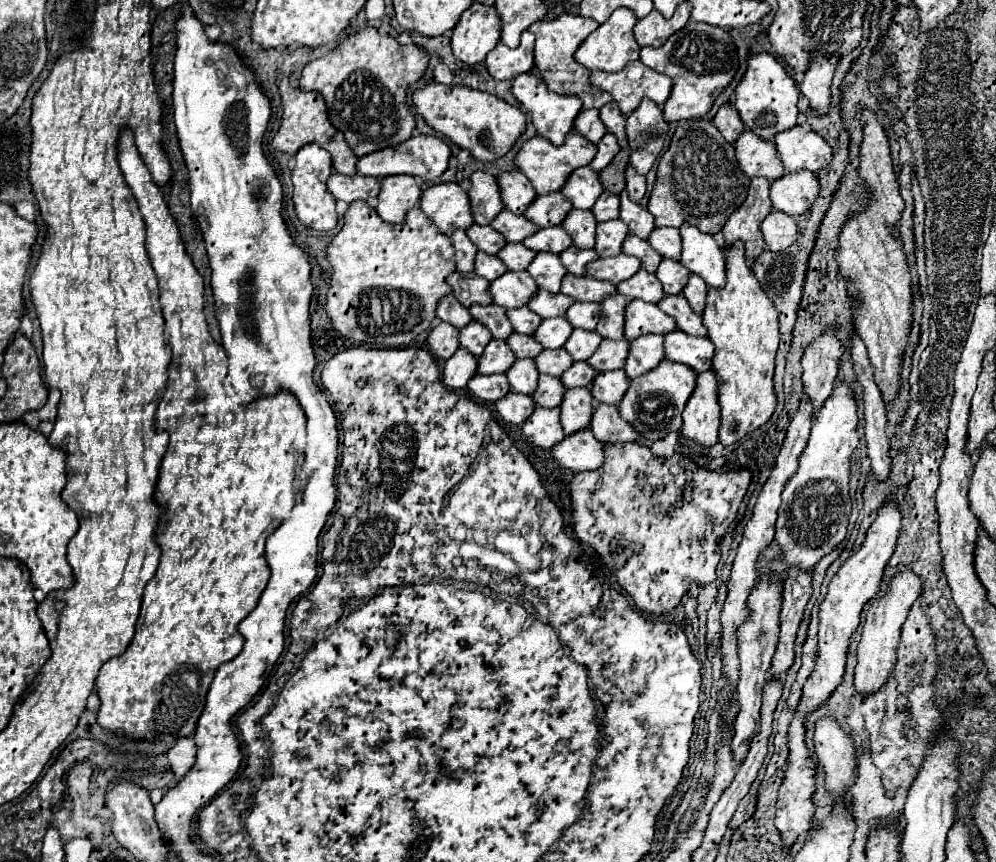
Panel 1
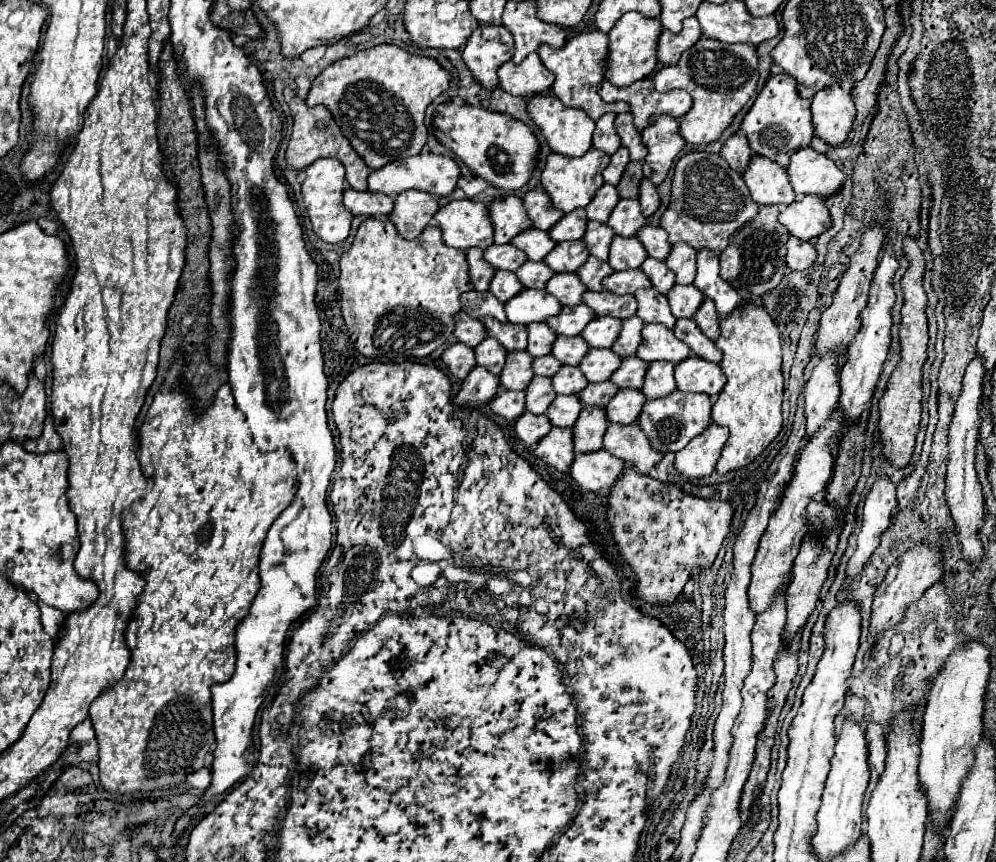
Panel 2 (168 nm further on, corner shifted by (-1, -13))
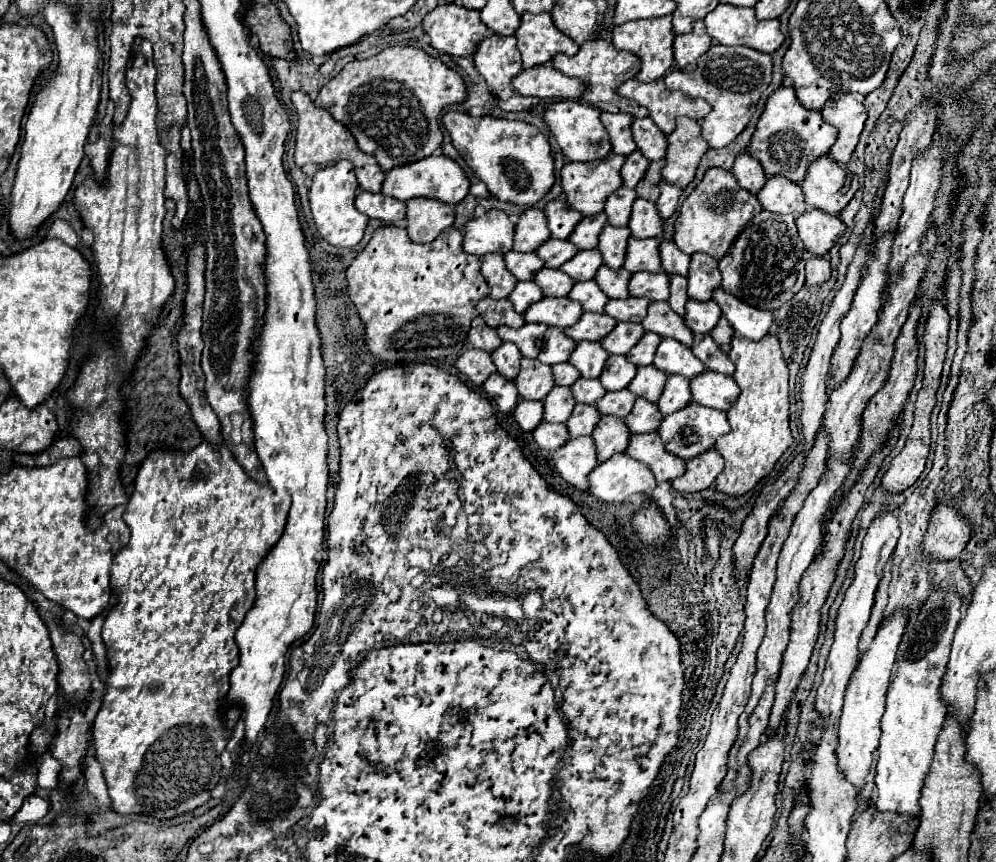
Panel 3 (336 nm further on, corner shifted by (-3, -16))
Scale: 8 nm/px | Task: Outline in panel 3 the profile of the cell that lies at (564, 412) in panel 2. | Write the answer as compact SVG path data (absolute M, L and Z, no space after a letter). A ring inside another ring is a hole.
M577 404L573 410L573 416L567 420L567 428L571 438L577 436L591 436L595 426L601 420L601 412L591 404Z

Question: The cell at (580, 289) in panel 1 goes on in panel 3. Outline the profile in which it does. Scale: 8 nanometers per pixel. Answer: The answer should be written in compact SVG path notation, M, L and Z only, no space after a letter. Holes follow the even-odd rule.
M625 298L625 300L609 300L605 306L605 314L615 318L617 322L641 322L647 316L647 306L651 300L647 298Z

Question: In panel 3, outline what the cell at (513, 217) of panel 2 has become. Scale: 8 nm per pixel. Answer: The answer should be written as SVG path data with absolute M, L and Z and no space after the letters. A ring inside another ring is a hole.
M529 208L519 216L515 226L515 252L535 252L545 240L551 238L547 216L539 208Z

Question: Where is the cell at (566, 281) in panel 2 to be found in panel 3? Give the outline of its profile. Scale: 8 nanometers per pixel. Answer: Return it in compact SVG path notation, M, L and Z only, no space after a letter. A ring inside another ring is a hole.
M591 280L591 282L577 282L573 286L573 292L569 294L571 300L579 302L583 306L583 310L589 310L589 312L603 312L605 304L607 304L607 294L599 290L597 282Z

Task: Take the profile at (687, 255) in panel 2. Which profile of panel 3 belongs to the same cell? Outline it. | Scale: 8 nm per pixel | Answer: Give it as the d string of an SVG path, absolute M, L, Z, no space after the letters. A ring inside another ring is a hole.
M693 254L689 266L689 298L707 302L713 298L713 292L721 286L721 274L717 268L717 260L705 254Z

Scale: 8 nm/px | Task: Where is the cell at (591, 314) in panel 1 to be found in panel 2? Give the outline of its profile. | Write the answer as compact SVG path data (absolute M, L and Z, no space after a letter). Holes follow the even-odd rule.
M595 317L581 331L583 341L589 347L611 347L615 337L619 335L619 319L615 317Z

